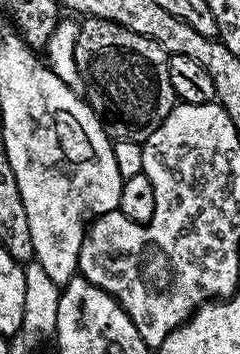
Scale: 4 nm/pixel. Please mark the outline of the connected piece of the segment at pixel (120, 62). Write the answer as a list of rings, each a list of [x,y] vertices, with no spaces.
[[[93,18],[83,19],[83,24],[78,28],[78,37],[72,40],[74,46],[74,55],[72,57],[73,63],[78,63],[78,68],[82,71],[82,76],[88,83],[94,87],[94,100],[92,99],[92,107],[99,117],[105,121],[104,127],[107,136],[111,141],[123,140],[124,142],[136,142],[142,144],[147,138],[157,130],[158,127],[164,122],[164,118],[168,118],[168,114],[173,110],[176,103],[176,97],[172,90],[172,78],[168,78],[168,66],[170,65],[170,56],[165,48],[160,47],[155,40],[144,38],[140,34],[136,34],[132,30],[123,28],[121,24],[109,24],[106,20],[95,20]]]

